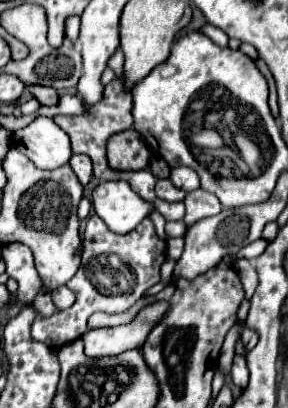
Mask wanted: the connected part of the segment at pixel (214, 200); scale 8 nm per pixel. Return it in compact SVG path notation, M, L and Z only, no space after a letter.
M196 189L196 191L188 193L184 199L184 205L186 205L186 215L184 215L186 225L192 225L204 217L212 217L212 215L220 213L220 209L222 209L218 197L214 197L212 193L208 193L204 189Z

